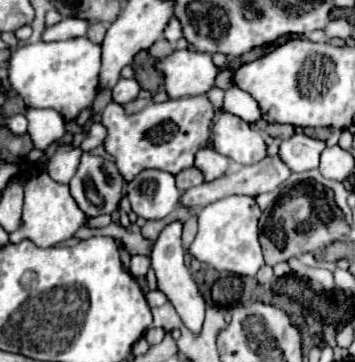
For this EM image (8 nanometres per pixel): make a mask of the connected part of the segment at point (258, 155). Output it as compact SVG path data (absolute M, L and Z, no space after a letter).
M220 113L212 127L212 147L236 163L252 165L266 157L262 133L232 113Z

